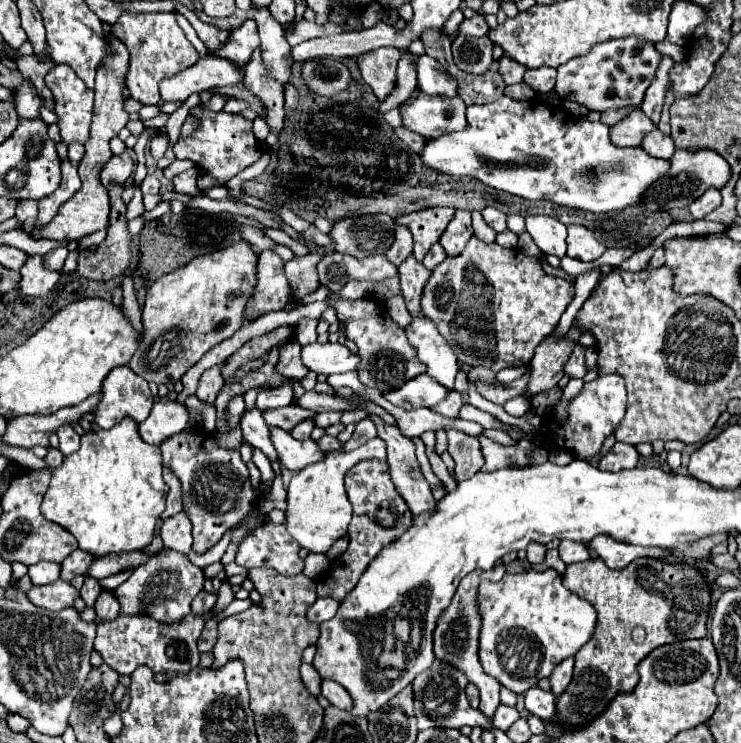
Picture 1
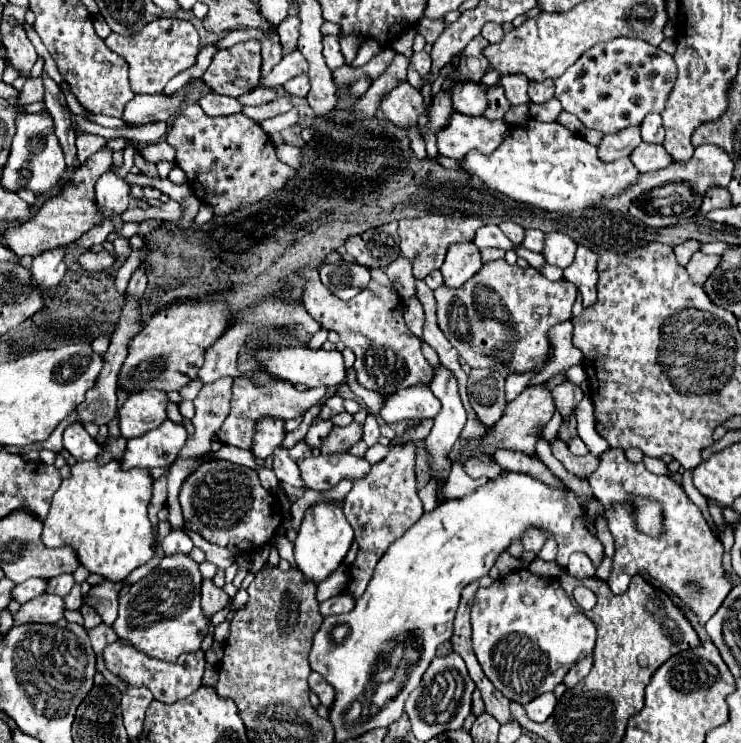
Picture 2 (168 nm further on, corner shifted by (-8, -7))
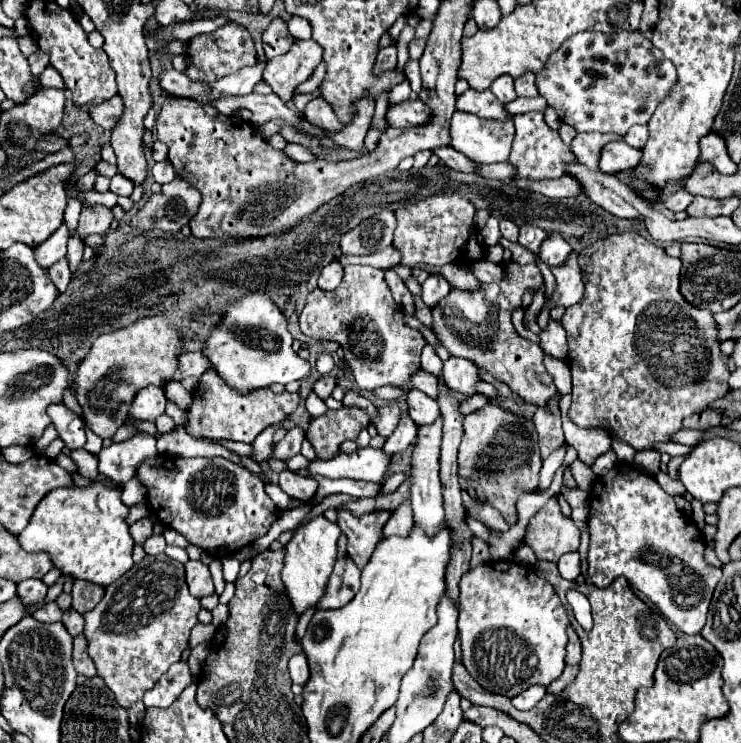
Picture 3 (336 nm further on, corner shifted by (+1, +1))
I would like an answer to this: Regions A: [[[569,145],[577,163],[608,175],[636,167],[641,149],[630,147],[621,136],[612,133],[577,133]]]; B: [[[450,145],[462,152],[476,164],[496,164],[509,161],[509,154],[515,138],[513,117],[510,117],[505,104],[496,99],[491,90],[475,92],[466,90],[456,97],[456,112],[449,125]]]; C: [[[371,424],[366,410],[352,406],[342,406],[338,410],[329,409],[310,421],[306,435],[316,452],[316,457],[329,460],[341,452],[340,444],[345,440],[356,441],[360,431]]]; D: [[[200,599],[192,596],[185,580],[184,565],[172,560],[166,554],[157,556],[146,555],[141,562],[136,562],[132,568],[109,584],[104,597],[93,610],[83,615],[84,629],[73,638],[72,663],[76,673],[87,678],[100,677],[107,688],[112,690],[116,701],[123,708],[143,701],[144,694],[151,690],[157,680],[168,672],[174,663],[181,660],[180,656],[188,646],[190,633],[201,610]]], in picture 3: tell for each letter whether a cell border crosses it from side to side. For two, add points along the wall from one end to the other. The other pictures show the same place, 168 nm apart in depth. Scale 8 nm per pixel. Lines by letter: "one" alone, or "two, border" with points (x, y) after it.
A: two, border (622, 138), (609, 141), (599, 151), (597, 163), (599, 170)
B: two, border (456, 110), (466, 111), (481, 118), (498, 119), (500, 121), (509, 118)
C: one
D: two, border (83, 633), (82, 635), (86, 643), (85, 649), (95, 666), (95, 673), (97, 675)

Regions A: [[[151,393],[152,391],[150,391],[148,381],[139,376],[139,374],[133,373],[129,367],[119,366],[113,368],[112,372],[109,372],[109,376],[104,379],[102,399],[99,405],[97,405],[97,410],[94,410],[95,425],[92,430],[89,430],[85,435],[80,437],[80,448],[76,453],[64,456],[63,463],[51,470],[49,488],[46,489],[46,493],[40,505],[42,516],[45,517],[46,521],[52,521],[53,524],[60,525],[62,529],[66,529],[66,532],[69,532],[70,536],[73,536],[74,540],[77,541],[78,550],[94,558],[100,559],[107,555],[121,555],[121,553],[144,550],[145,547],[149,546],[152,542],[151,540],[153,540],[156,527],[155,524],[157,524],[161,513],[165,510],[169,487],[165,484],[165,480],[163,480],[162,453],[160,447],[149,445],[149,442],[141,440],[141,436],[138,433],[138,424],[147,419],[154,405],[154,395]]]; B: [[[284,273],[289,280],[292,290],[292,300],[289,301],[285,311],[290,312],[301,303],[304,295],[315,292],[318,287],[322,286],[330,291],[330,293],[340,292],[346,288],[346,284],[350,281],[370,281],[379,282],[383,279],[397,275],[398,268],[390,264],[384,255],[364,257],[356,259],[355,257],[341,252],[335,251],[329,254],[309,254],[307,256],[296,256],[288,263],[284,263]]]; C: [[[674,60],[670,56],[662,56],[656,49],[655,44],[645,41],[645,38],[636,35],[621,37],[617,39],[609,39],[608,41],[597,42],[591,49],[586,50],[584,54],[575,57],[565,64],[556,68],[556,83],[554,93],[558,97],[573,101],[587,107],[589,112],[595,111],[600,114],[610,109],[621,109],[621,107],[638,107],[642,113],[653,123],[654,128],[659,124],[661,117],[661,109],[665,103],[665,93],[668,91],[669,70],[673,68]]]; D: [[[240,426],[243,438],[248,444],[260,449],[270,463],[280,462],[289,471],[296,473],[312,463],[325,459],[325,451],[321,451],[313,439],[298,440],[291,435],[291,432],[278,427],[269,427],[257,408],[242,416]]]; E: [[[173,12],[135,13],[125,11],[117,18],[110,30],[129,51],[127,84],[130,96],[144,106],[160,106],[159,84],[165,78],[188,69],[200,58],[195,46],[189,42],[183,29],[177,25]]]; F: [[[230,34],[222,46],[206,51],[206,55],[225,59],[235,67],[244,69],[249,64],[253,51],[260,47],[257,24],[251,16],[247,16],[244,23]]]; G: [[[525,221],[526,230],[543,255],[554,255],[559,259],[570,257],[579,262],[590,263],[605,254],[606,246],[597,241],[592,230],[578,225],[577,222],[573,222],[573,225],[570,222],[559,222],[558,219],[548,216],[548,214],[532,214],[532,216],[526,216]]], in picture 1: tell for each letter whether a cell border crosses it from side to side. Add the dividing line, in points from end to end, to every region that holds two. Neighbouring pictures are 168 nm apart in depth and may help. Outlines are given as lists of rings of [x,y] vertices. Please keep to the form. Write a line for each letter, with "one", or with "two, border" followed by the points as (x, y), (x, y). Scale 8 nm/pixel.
A: two, border (137, 424), (127, 416), (107, 429), (94, 426)
B: two, border (322, 255), (316, 265), (317, 280), (320, 285)
C: two, border (662, 56), (659, 66), (655, 71), (655, 76), (646, 88), (638, 107)
D: two, border (271, 428), (270, 440), (279, 461)
E: one
F: one
G: two, border (567, 223), (567, 236), (565, 238), (566, 256)

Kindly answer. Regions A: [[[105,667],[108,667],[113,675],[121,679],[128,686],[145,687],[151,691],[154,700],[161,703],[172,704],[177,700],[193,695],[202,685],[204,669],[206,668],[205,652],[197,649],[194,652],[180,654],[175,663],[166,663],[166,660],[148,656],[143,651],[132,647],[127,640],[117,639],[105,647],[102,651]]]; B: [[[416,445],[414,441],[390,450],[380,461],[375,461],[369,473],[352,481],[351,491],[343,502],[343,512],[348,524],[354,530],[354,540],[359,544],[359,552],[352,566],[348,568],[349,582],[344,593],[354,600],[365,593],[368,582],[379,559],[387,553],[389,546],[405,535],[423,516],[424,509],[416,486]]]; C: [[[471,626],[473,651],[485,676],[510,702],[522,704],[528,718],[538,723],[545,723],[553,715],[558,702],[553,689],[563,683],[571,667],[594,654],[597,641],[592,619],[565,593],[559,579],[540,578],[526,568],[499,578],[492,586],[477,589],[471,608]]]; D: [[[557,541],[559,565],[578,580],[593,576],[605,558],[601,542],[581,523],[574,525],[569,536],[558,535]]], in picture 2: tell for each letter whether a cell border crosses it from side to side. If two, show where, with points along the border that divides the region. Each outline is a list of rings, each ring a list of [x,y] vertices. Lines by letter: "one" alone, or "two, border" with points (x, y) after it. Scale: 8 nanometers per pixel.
A: one
B: one
C: two, border (552, 691), (539, 694), (524, 706)
D: two, border (566, 566), (567, 560), (576, 551), (580, 551), (588, 557), (596, 568)

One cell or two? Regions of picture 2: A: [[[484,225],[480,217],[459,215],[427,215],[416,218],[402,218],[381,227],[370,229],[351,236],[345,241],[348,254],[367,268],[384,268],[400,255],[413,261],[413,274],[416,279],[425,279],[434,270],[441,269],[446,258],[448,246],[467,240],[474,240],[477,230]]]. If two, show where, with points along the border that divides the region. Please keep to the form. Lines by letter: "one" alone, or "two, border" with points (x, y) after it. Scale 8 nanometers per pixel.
A: two, border (398, 221), (397, 235), (399, 238), (400, 254)

